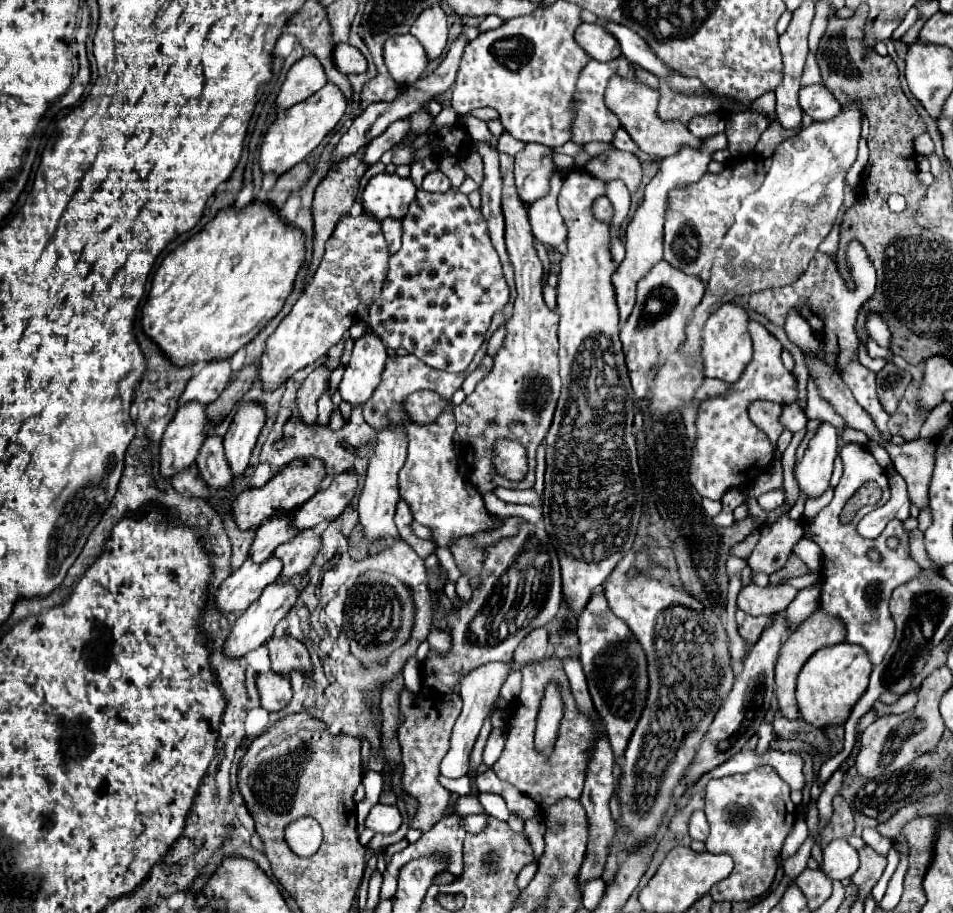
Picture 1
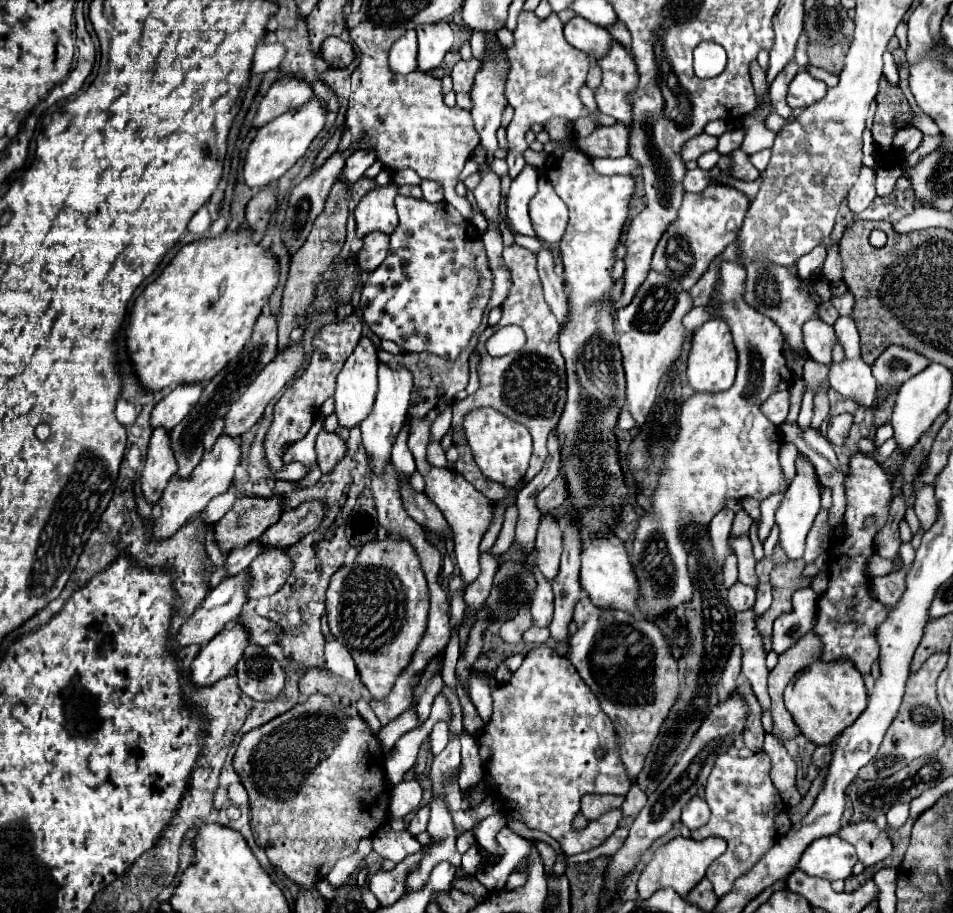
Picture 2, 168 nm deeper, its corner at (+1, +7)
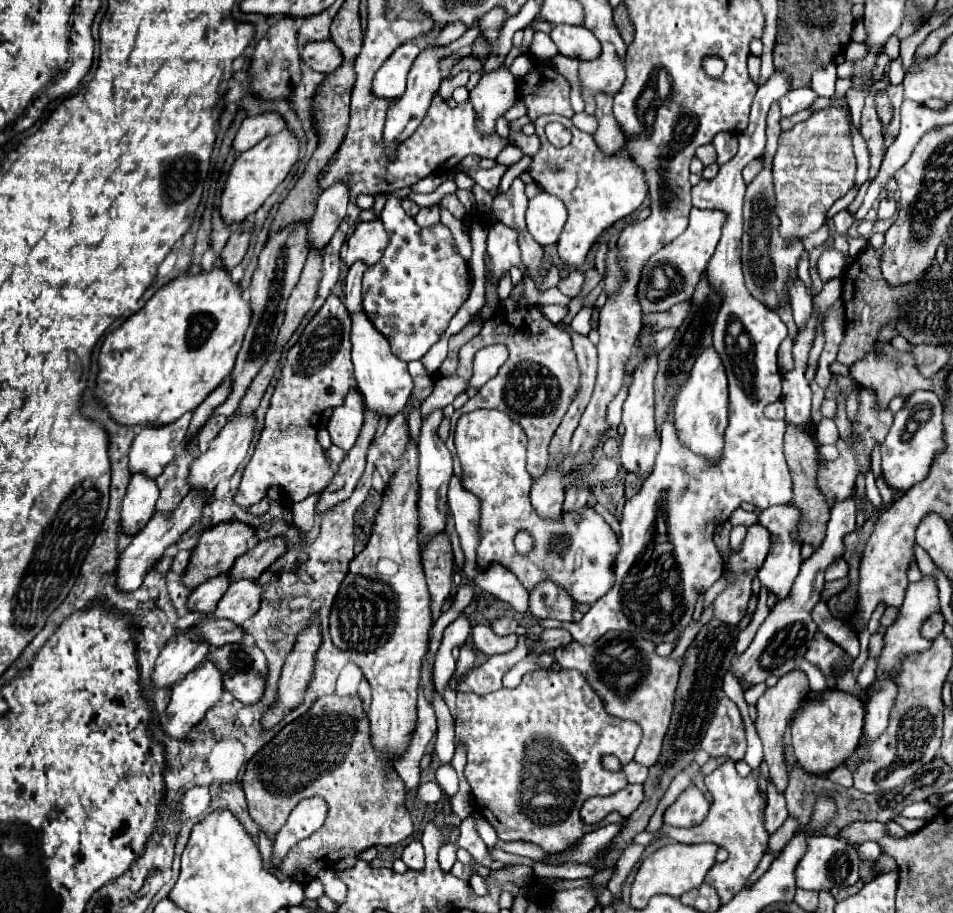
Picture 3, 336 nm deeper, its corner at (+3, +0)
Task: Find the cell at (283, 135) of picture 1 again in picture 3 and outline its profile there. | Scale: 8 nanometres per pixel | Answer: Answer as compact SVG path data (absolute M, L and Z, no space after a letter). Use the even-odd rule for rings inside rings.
M288 129L280 131L278 135L262 139L256 147L236 157L220 197L220 215L224 225L236 225L250 219L262 207L262 203L274 193L274 189L286 179L296 159L298 159L298 141L290 135Z

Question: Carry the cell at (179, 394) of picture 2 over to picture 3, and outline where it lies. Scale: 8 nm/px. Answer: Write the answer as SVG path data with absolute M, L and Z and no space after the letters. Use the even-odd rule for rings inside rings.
M182 415L182 419L160 429L142 427L130 447L130 475L142 473L148 479L156 479L164 471L164 467L174 459L174 449L184 441L190 419L192 415Z

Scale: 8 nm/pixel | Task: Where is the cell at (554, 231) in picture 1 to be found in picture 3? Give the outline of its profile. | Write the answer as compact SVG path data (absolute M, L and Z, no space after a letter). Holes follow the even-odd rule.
M542 191L534 199L528 201L526 209L526 229L542 247L554 245L566 223L566 207L564 203Z

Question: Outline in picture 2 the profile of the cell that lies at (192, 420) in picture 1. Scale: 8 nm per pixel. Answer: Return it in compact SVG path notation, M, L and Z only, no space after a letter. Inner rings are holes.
M158 426L150 438L146 464L142 470L142 492L148 502L158 502L170 476L178 470L178 460L172 448L170 430Z

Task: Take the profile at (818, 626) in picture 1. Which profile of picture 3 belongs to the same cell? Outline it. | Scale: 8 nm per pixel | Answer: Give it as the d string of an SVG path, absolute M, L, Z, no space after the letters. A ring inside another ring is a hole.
M794 669L790 673L786 673L784 677L780 677L780 681L770 687L760 699L758 699L758 717L756 717L756 731L758 737L764 745L764 761L768 765L768 775L770 775L770 783L778 789L778 793L786 791L788 779L786 779L786 767L782 767L782 747L784 747L784 731L786 725L790 723L794 711L802 705L802 701L808 697L810 693L810 685L808 685L808 677Z

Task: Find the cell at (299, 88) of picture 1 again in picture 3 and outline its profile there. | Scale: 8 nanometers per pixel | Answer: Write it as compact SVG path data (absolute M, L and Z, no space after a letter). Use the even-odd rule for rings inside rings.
M262 113L258 117L246 117L232 141L232 149L236 155L252 149L256 143L260 143L266 135L276 135L282 129L286 129L286 123L276 113Z

